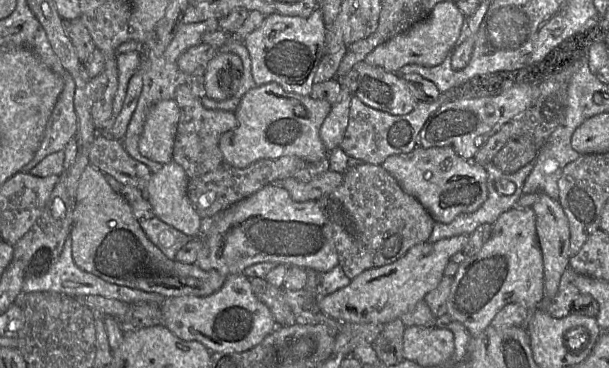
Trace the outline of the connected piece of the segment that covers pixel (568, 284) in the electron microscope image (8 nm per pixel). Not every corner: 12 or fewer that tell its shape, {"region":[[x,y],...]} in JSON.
{"region":[[568,267],[559,290],[539,307],[554,318],[574,312],[580,291],[574,280],[578,273]]}

